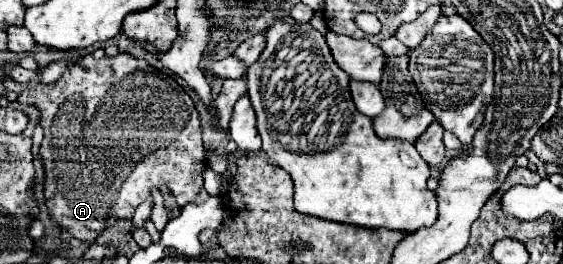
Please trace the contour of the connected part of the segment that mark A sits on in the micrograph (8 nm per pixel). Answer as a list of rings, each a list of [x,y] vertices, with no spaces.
[[[127,53],[93,59],[83,55],[55,85],[35,85],[19,93],[19,99],[35,105],[41,113],[43,143],[41,159],[45,167],[45,201],[51,221],[79,241],[91,241],[119,219],[131,219],[137,205],[151,195],[151,187],[169,187],[181,207],[195,201],[203,187],[207,153],[201,141],[199,113],[191,97],[173,77],[155,73],[143,59]]]

